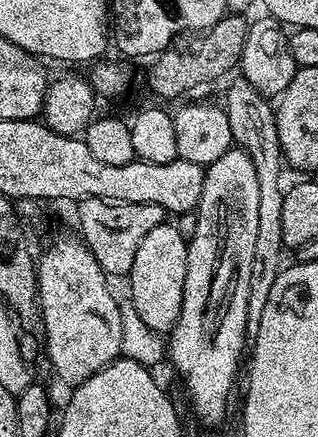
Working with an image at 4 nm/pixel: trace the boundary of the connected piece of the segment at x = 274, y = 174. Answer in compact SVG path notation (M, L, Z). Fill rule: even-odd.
M243 77L236 80L224 91L222 106L230 121L230 133L235 146L242 148L254 161L254 173L258 173L258 238L254 244L254 258L250 264L250 294L246 297L245 340L255 341L258 325L262 325L262 312L272 292L274 281L286 266L286 248L282 241L282 201L285 188L280 187L280 174L286 171L284 154L278 141L276 113L269 96L258 93L250 81Z

